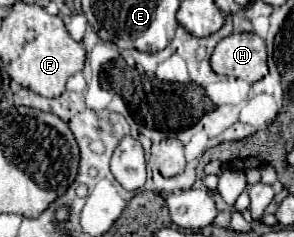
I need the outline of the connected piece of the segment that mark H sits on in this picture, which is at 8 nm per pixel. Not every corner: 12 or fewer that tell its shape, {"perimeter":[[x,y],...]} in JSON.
{"perimeter":[[232,33],[216,45],[218,75],[256,83],[268,75],[266,43]]}

